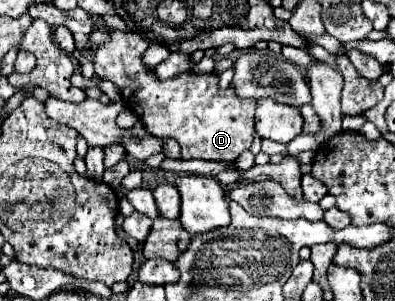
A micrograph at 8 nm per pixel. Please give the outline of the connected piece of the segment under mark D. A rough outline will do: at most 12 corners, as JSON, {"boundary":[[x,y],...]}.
{"boundary":[[113,29],[93,57],[151,135],[181,159],[235,163],[255,99],[215,73],[159,81],[147,41]]}

